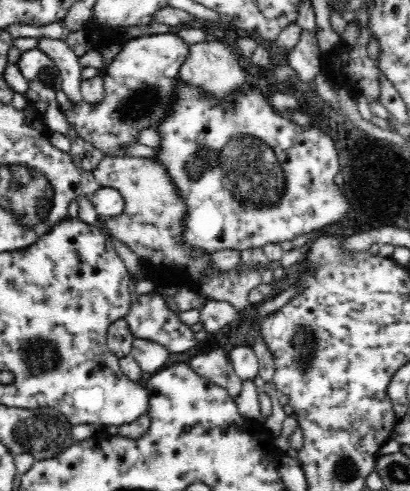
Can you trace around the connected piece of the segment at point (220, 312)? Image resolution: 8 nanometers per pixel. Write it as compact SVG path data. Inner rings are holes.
M208 300L199 309L202 330L212 339L214 335L227 329L228 323L238 319L239 311L228 302Z

